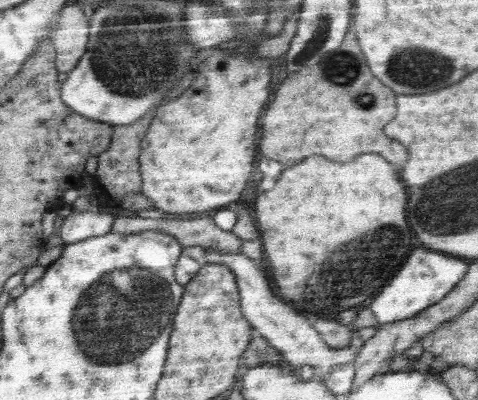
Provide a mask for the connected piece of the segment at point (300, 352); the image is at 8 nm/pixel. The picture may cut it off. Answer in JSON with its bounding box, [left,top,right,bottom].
[203,248,358,379]

